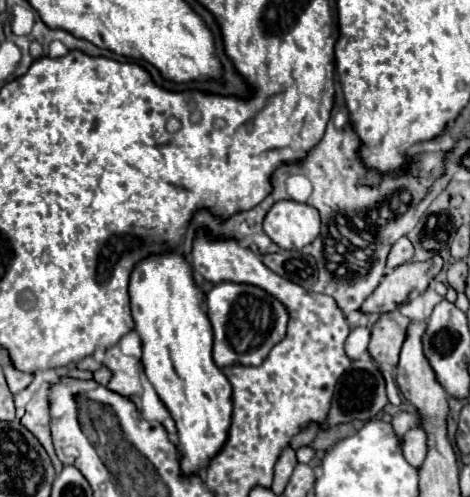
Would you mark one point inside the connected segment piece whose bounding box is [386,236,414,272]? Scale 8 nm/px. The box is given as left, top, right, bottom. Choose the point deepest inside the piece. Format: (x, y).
(401, 252)

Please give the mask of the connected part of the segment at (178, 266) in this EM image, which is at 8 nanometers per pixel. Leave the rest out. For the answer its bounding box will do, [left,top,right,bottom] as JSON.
[128,254,232,476]

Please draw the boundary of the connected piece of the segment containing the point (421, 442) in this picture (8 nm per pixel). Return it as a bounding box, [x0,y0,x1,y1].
[402,428,426,466]

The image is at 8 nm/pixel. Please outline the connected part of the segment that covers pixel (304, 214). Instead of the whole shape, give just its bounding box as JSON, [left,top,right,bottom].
[264,200,320,250]

